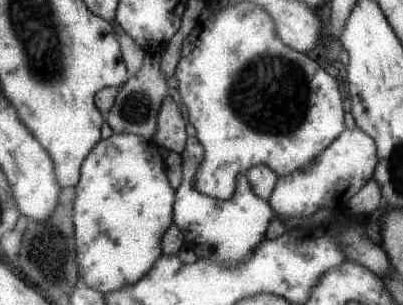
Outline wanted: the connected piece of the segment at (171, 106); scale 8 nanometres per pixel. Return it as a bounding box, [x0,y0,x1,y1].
[155,92,187,155]

